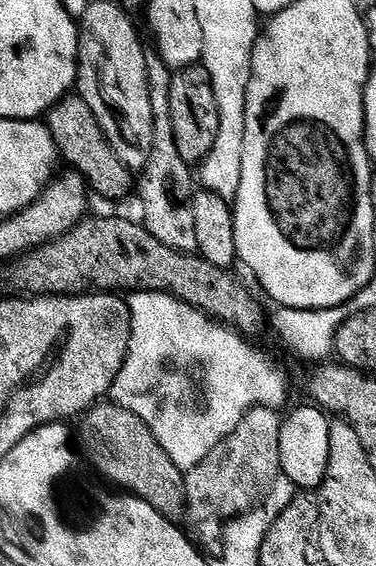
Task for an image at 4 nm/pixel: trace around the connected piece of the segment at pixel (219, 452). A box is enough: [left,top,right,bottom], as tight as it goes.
[185,407,283,549]

